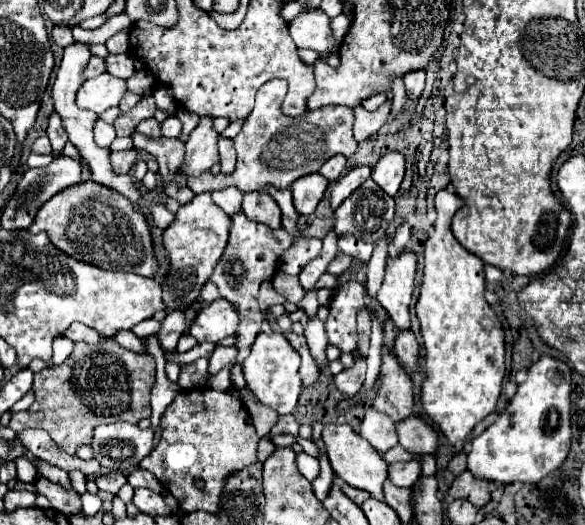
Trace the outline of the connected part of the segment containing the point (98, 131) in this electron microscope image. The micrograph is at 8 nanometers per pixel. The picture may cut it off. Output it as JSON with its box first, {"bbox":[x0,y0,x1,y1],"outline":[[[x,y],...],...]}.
{"bbox":[93,119,115,147],"outline":[[[97,119],[97,121],[95,121],[93,131],[95,131],[95,141],[97,141],[101,147],[109,147],[111,141],[115,139],[115,127],[109,125],[109,123],[105,123],[103,119]]]}

